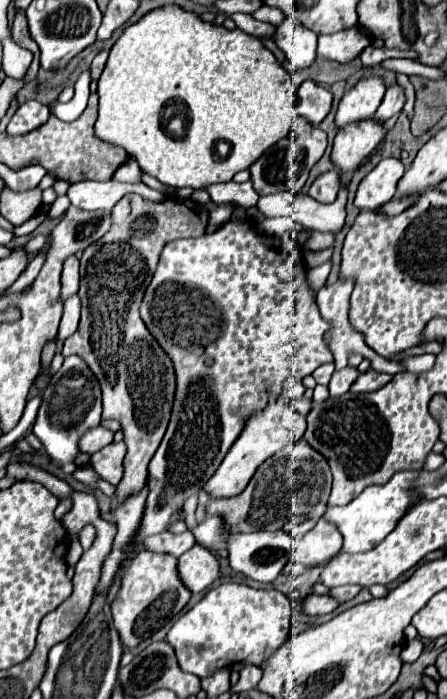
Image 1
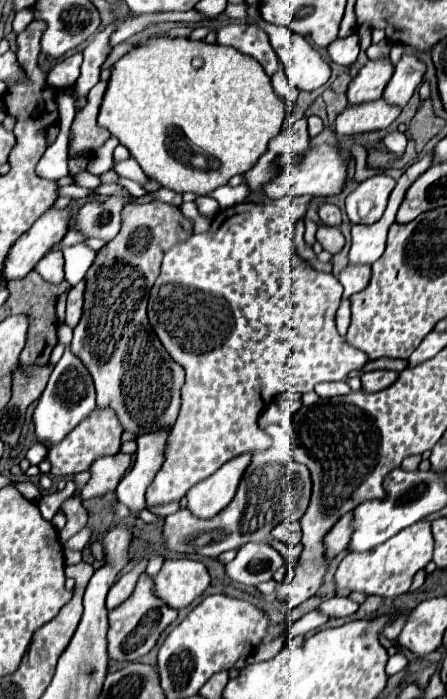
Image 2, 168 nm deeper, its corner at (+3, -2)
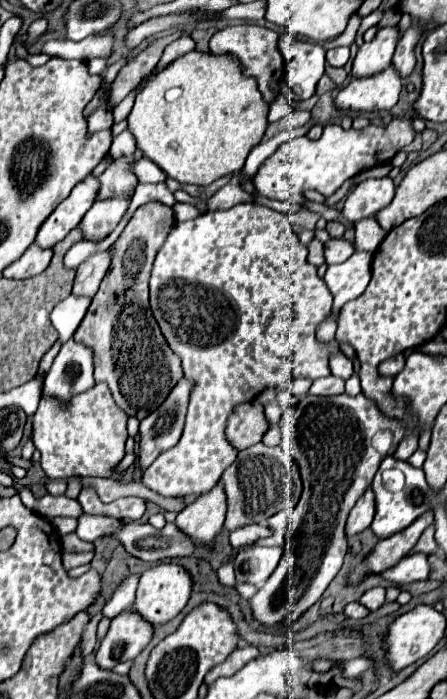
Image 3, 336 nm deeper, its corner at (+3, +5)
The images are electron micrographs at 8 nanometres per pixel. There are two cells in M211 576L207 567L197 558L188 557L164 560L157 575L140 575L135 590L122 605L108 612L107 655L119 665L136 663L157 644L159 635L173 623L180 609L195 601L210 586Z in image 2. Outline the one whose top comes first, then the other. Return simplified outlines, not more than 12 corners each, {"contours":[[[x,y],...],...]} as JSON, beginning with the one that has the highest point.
{"contours":[[[197,558],[164,560],[152,592],[177,611],[210,586]],[[140,575],[135,590],[108,612],[107,655],[136,663],[178,611]]]}

